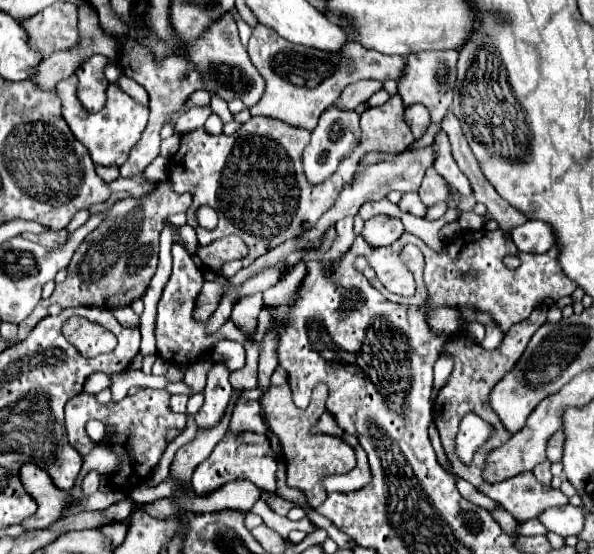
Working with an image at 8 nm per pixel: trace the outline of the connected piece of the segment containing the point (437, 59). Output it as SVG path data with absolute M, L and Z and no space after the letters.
M430 50L420 54L410 54L406 58L406 72L404 78L398 80L398 90L405 106L405 102L421 103L430 112L430 124L442 122L444 114L452 104L452 88L456 80L456 50Z

